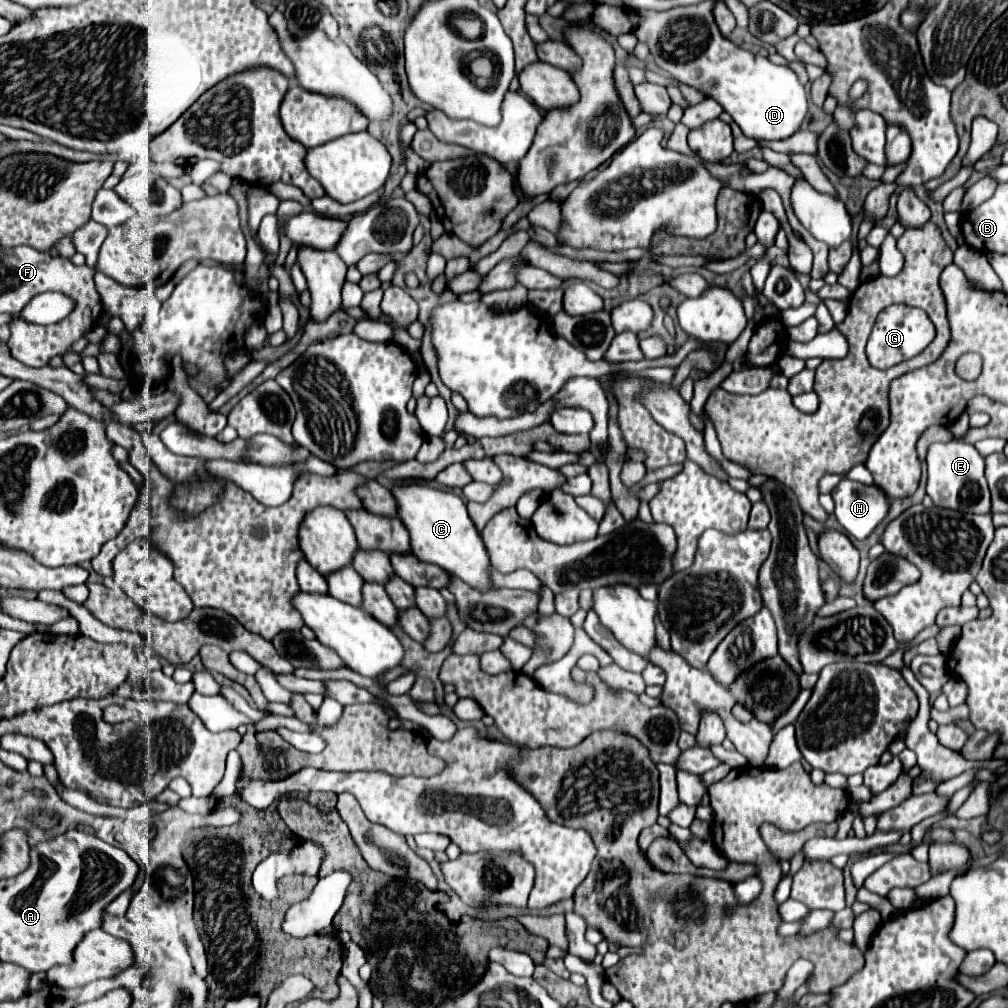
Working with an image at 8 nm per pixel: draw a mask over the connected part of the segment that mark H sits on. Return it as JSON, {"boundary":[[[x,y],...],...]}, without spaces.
{"boundary":[[[843,479],[831,491],[831,497],[835,503],[833,513],[837,521],[857,539],[865,539],[889,511],[889,503],[877,485],[867,487],[857,481]]]}

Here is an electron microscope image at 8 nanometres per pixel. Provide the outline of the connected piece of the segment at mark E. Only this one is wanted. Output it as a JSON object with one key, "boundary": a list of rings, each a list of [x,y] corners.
{"boundary":[[[965,441],[933,443],[927,453],[927,495],[937,507],[953,509],[961,513],[991,513],[991,495],[985,479],[985,459],[973,445]]]}

